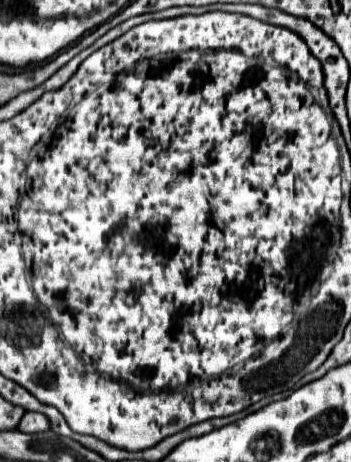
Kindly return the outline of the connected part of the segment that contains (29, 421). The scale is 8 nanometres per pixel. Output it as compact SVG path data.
M26 413L22 417L22 423L18 425L18 429L24 431L24 433L40 433L40 431L50 429L50 421L42 413Z

